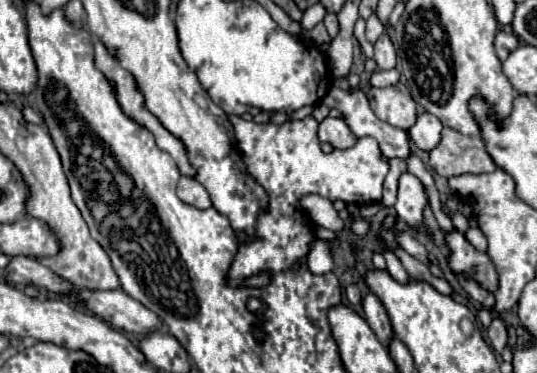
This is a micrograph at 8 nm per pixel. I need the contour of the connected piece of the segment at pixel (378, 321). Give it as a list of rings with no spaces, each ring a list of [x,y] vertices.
[[[367,293],[367,297],[363,299],[363,311],[365,311],[367,323],[375,331],[377,339],[383,345],[387,345],[389,339],[393,337],[393,329],[391,329],[391,321],[389,321],[389,315],[387,315],[383,303],[373,293]]]

